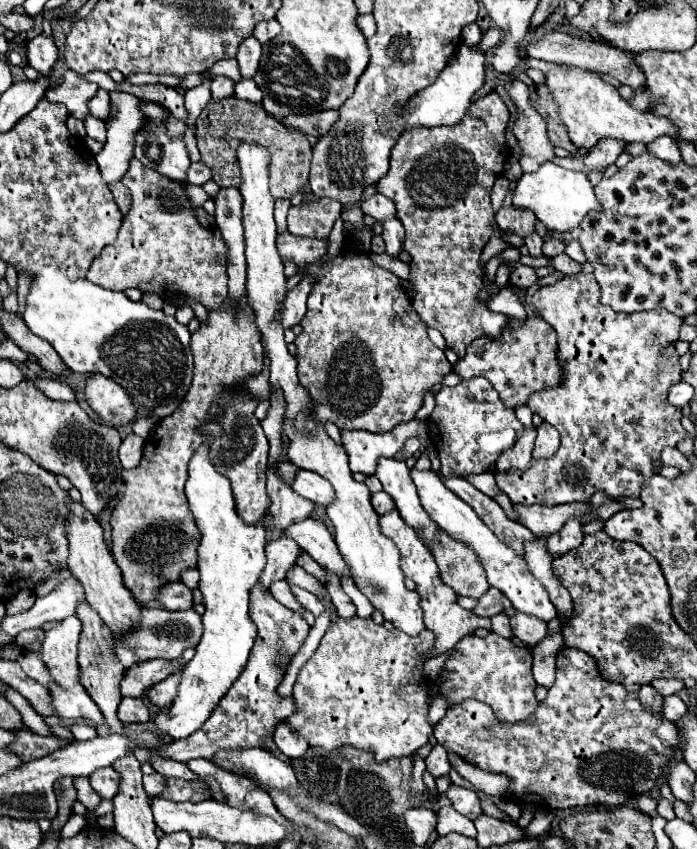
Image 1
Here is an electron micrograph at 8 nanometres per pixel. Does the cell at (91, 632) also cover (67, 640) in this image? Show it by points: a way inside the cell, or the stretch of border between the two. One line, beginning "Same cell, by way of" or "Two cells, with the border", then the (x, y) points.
Two cells, with the border (75, 615), (81, 622), (81, 632), (77, 647), (79, 681), (86, 689), (86, 692), (92, 697), (92, 700), (98, 705), (98, 708), (103, 712)

